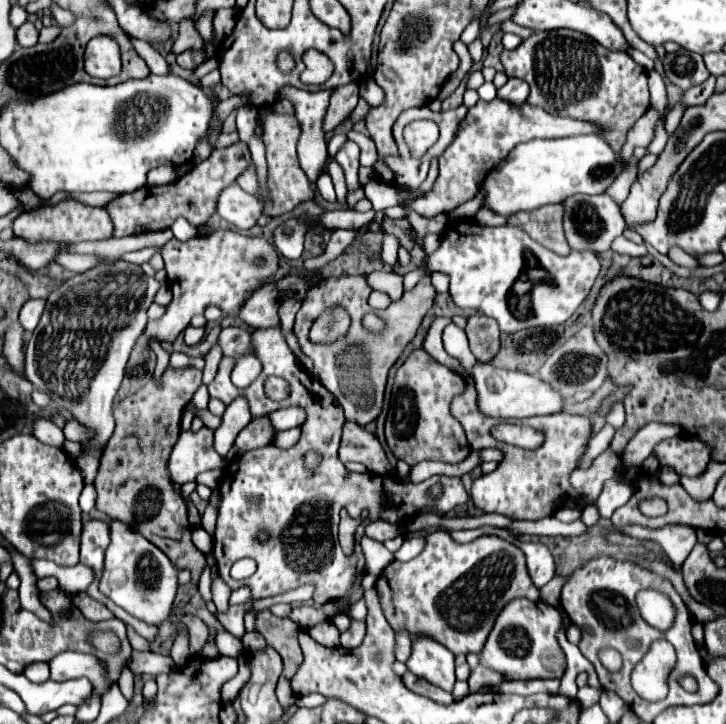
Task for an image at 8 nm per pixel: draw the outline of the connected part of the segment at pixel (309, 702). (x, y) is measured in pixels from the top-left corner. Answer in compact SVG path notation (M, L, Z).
M308 694L308 696L300 696L296 700L296 706L306 706L306 708L316 708L316 706L322 706L326 702L324 696L320 694Z

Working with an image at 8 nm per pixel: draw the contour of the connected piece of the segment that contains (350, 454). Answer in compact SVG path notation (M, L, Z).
M344 422L342 442L338 448L342 462L362 462L372 474L392 474L392 466L374 434L364 430L358 424Z

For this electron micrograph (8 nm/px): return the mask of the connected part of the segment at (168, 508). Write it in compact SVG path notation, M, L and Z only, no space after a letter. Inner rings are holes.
M168 366L162 374L160 384L152 378L132 396L126 396L116 408L116 434L108 442L100 472L96 476L96 508L128 524L134 532L152 540L158 548L168 550L172 544L182 542L182 552L166 552L166 556L182 570L192 570L192 582L198 582L200 572L206 564L204 554L190 540L190 522L186 514L186 502L174 490L172 476L168 472L168 456L180 434L180 418L202 384L202 372L198 368L172 368Z

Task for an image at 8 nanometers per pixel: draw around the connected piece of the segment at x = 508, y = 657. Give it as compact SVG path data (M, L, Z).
M510 600L480 652L480 662L496 672L506 674L510 680L532 678L562 678L566 670L566 656L558 644L556 634L562 630L564 618L558 606L532 600Z

